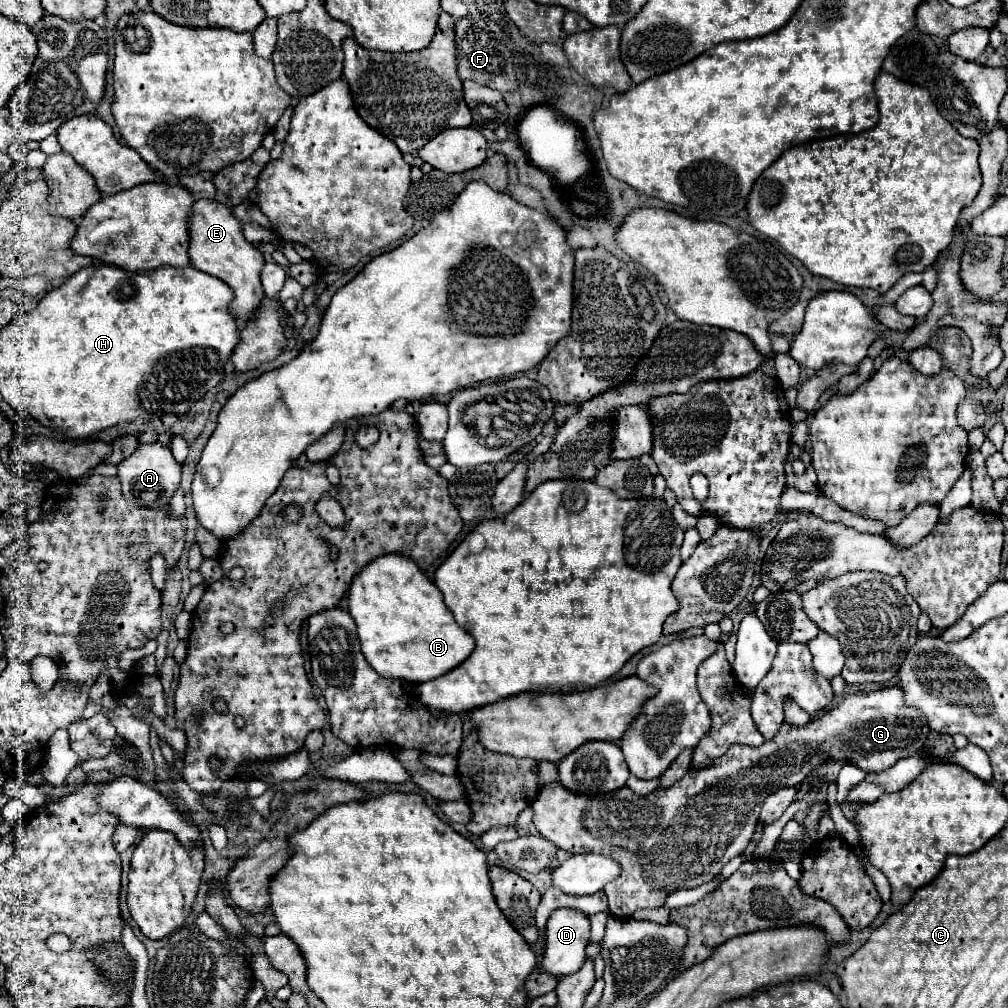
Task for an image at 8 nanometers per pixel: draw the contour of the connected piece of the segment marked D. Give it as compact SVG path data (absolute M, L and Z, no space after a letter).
M554 910L546 924L546 950L542 960L542 970L554 976L566 976L586 962L586 946L590 942L590 922L588 914L580 910Z

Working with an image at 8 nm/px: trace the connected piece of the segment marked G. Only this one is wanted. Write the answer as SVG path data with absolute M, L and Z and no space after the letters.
M900 686L876 692L856 692L806 726L792 726L784 722L780 732L758 748L732 744L724 756L712 762L712 766L696 770L696 774L688 772L674 786L658 788L648 796L640 796L628 786L604 794L576 794L560 782L546 784L532 802L532 824L546 840L570 854L594 852L616 858L622 864L622 876L616 882L610 882L604 892L608 896L610 912L618 918L630 918L636 908L660 908L664 906L668 894L682 888L698 888L718 876L724 864L742 854L750 844L762 802L776 788L802 784L808 774L828 760L844 760L864 772L886 770L900 758L920 752L928 736L930 726L924 722L924 714L916 708L908 708Z

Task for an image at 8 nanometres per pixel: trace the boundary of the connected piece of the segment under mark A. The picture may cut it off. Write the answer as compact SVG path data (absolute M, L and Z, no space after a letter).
M160 442L142 444L130 458L118 464L118 478L124 498L142 508L162 508L170 502L174 490L180 486L180 470L182 466L174 460L168 446Z

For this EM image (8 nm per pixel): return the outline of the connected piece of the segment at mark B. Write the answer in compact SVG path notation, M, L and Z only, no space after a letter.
M398 554L376 558L354 578L348 606L358 626L362 654L386 678L418 684L434 680L460 666L476 646L474 638L456 624L436 584L412 560Z

